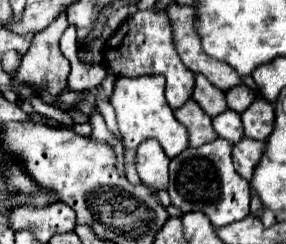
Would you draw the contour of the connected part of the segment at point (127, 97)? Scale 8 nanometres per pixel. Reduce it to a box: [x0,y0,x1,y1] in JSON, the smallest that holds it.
[110,76,188,158]

